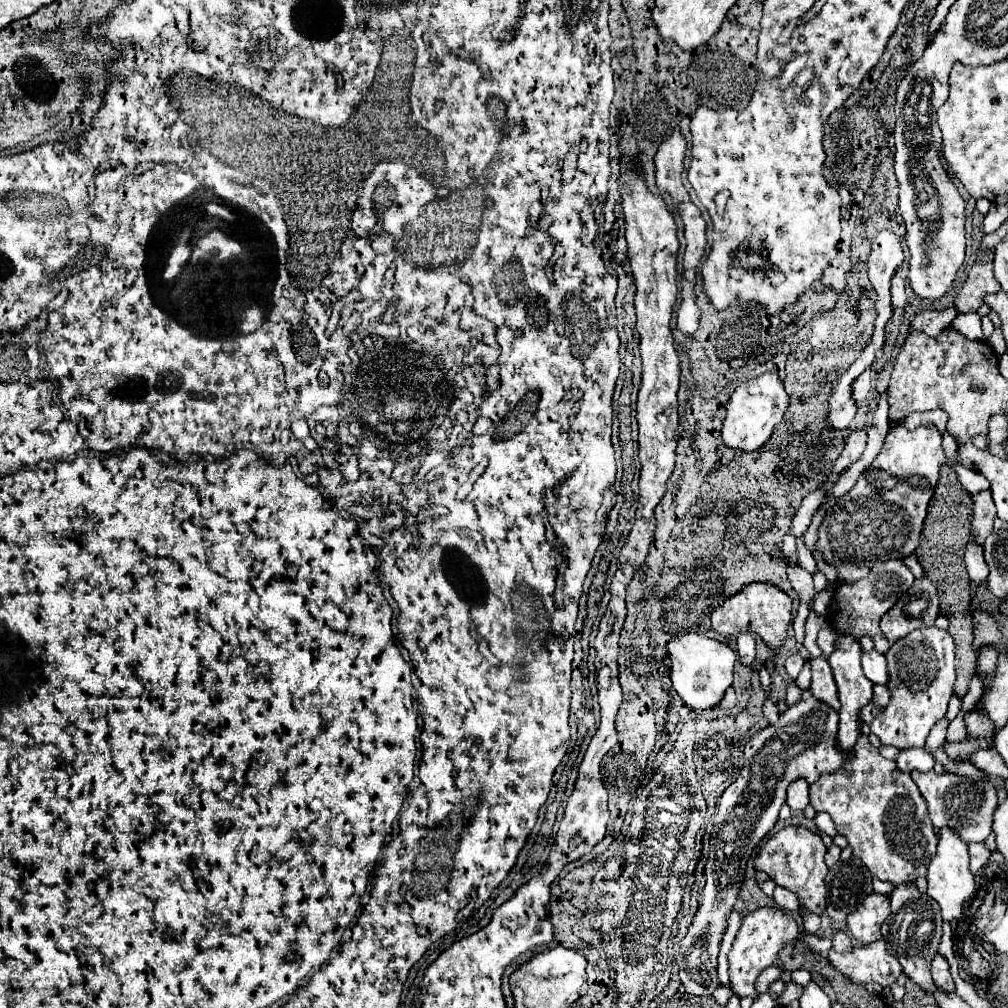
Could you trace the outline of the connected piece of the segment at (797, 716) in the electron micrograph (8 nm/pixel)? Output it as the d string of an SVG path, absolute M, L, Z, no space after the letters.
M805 689L801 699L781 713L775 725L769 725L755 733L743 749L743 769L735 783L731 783L721 799L711 831L711 853L705 865L705 887L701 905L689 925L687 935L679 943L679 979L689 995L711 997L719 987L717 981L717 957L723 933L727 929L727 917L731 915L745 881L745 865L757 845L777 823L779 809L785 801L785 789L795 779L807 779L815 783L821 773L833 773L851 759L851 753L837 747L839 713L827 703L819 701L811 689Z

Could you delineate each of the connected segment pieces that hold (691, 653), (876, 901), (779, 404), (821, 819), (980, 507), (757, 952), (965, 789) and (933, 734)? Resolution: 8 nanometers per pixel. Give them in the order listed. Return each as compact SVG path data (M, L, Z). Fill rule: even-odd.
M689 633L669 641L667 651L671 659L669 677L673 689L679 693L683 703L693 711L705 711L719 705L727 687L733 683L733 665L735 665L733 649L717 639L709 639L699 633Z
M871 893L857 907L857 911L853 911L847 917L847 929L857 943L867 945L881 939L881 925L891 913L889 903L891 903L889 895Z
M765 373L757 379L739 383L727 403L727 417L723 421L721 437L729 447L735 449L743 449L743 451L759 449L769 441L775 425L781 423L787 407L789 407L789 395L777 373Z
M817 813L817 815L815 815L815 825L817 825L817 829L819 829L820 832L829 837L834 838L835 835L838 834L833 819L831 819L827 813Z
M981 491L973 495L973 523L971 523L971 535L983 543L985 537L993 529L993 517L995 517L995 503L991 491Z
M761 907L753 913L747 913L743 917L741 929L733 941L731 951L727 953L727 961L729 961L729 977L731 977L731 991L737 997L751 997L757 999L759 993L755 991L755 979L757 975L767 969L769 965L773 965L779 959L779 951L791 943L795 937L799 935L799 927L795 923L795 919L779 909L773 907Z
M915 771L911 777L929 805L929 817L937 833L941 827L949 825L951 829L957 829L957 833L961 833L961 837L965 837L967 843L973 841L981 843L989 837L993 825L993 813L997 809L997 791L987 781L973 781L969 777L959 777L953 773L937 775L935 771L927 773Z
M943 718L931 729L924 746L926 751L931 753L931 751L937 751L939 747L944 745L948 725L947 719Z

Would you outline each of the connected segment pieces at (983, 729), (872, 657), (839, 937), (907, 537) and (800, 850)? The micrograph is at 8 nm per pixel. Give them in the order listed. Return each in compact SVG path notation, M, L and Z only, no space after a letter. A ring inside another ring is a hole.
M973 707L971 711L965 713L963 721L965 721L965 727L967 727L967 737L971 737L971 739L985 739L985 741L989 741L993 745L995 725L993 725L993 721L989 721L989 717L983 711Z
M869 651L869 653L863 653L861 663L863 663L863 673L865 673L865 677L869 681L879 683L879 685L887 685L889 683L885 655L881 655L877 651Z
M837 931L837 933L833 935L833 949L839 951L839 953L853 951L853 941L851 941L847 935L843 935L843 931Z
M895 425L885 439L881 453L875 461L861 473L855 487L847 493L845 503L835 503L829 515L823 517L823 523L817 531L815 551L823 553L827 565L839 569L843 565L877 565L879 561L909 557L919 547L919 535L923 527L923 519L927 513L929 499L933 497L933 489L939 479L939 467L945 463L945 453L941 447L941 435L935 425L923 425L915 431L909 431L905 425ZM895 505L899 505L907 515L895 515Z
M785 827L779 833L771 835L767 843L761 847L761 851L755 857L755 869L767 873L779 887L793 891L805 909L821 915L827 905L825 903L825 897L827 897L825 853L827 853L827 847L817 833L805 827Z

